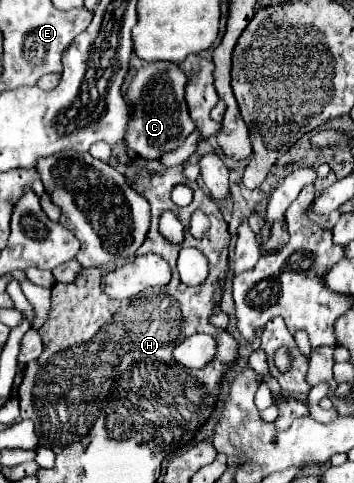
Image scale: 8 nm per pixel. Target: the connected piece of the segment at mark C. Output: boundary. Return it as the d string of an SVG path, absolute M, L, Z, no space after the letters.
M131 55L131 67L123 81L123 97L127 99L127 105L131 111L125 141L127 141L129 149L139 153L139 157L157 159L165 151L175 149L179 145L179 141L183 141L195 129L195 125L189 117L189 111L187 111L185 95L183 95L185 85L187 85L187 75L181 71L181 67L177 63L143 63L143 59L139 59L137 55Z

